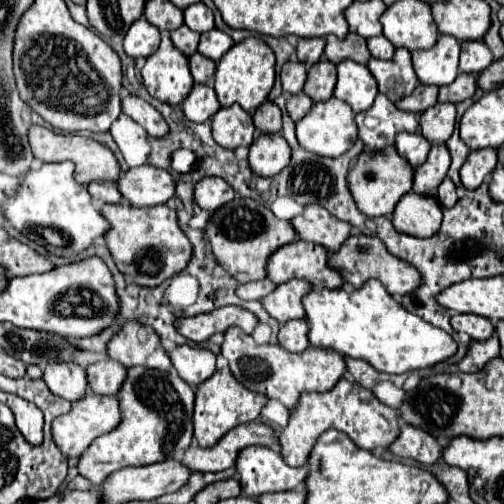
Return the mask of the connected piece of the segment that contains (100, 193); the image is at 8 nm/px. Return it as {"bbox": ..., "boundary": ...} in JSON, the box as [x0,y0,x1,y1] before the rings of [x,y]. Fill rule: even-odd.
{"bbox":[87,182,121,202],"boundary":[[[91,182],[87,184],[87,190],[99,202],[119,202],[121,200],[121,194],[113,182]]]}

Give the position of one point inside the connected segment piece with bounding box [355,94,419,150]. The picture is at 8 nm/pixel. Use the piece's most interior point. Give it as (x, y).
(386, 120)

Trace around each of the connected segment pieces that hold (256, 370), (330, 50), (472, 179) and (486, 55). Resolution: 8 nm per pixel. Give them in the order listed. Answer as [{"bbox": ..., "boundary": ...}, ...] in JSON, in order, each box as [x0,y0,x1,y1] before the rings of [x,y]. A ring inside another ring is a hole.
[{"bbox":[221,326,345,410],"boundary":[[[231,326],[223,332],[221,354],[227,358],[233,376],[249,390],[261,392],[267,398],[283,402],[289,410],[295,408],[301,392],[327,392],[345,372],[345,362],[335,350],[311,350],[293,354],[281,348],[279,344],[257,344],[249,334],[243,334],[237,326]]]},{"bbox":[325,34,371,64],"boundary":[[[333,34],[327,36],[325,56],[335,64],[343,60],[355,60],[359,64],[367,64],[371,58],[367,50],[367,40],[363,40],[359,34],[347,34],[345,40],[339,40]]]},{"bbox":[461,148,497,188],"boundary":[[[483,148],[475,150],[467,156],[465,164],[461,166],[461,182],[465,188],[479,188],[483,178],[491,174],[497,166],[497,150]]]},{"bbox":[459,40,493,74],"boundary":[[[473,40],[473,42],[461,42],[461,60],[459,60],[459,70],[467,74],[479,74],[487,66],[491,66],[493,56],[491,50],[483,40]]]}]

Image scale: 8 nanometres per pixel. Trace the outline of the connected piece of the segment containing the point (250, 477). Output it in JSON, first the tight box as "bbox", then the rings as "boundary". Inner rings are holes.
{"bbox":[235,446,309,498],"boundary":[[[247,446],[247,450],[239,450],[235,468],[241,488],[249,498],[257,498],[265,492],[295,490],[309,472],[307,466],[291,468],[283,462],[281,454],[269,446]]]}

